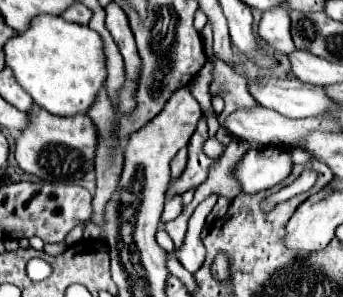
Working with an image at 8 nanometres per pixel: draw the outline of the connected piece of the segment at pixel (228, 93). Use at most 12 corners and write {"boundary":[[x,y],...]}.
{"boundary":[[210,57],[214,63],[210,93],[220,93],[226,115],[240,107],[254,107],[246,91],[246,79],[230,65]]}

